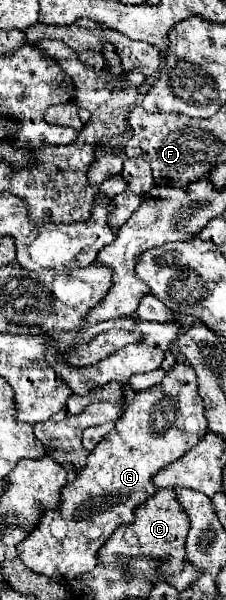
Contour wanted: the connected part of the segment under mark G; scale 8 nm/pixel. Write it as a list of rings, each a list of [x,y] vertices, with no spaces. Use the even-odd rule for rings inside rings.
[[[176,363],[162,383],[130,397],[114,431],[90,451],[86,467],[62,489],[60,507],[48,509],[36,531],[18,545],[18,559],[30,571],[62,583],[94,569],[96,551],[120,525],[132,523],[138,505],[156,493],[152,477],[192,449],[206,431],[196,373],[190,365]]]

